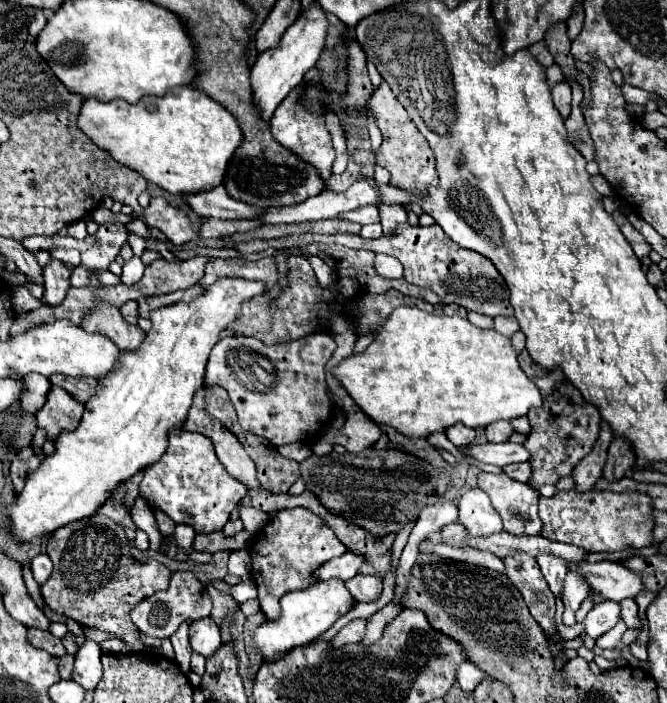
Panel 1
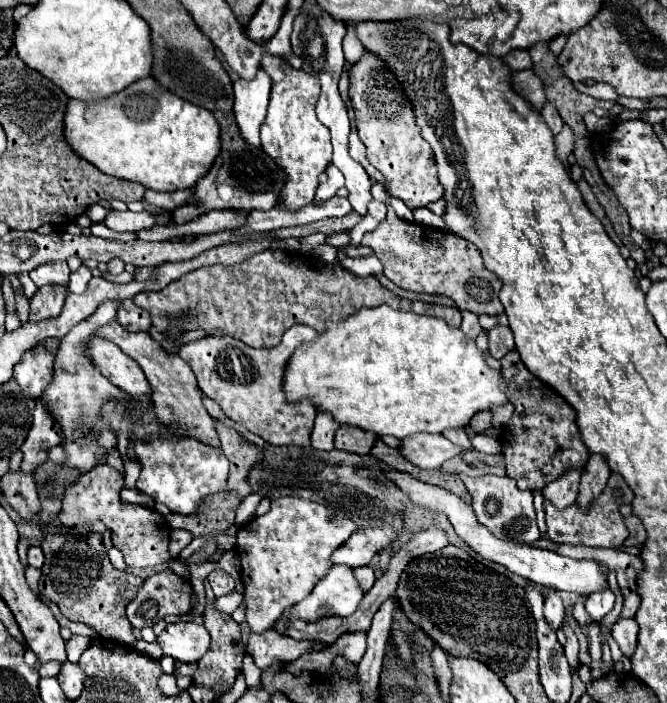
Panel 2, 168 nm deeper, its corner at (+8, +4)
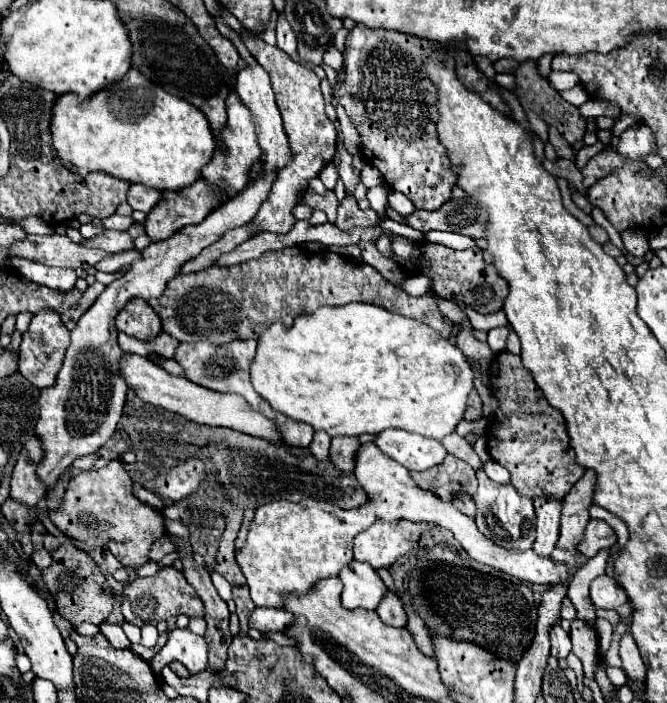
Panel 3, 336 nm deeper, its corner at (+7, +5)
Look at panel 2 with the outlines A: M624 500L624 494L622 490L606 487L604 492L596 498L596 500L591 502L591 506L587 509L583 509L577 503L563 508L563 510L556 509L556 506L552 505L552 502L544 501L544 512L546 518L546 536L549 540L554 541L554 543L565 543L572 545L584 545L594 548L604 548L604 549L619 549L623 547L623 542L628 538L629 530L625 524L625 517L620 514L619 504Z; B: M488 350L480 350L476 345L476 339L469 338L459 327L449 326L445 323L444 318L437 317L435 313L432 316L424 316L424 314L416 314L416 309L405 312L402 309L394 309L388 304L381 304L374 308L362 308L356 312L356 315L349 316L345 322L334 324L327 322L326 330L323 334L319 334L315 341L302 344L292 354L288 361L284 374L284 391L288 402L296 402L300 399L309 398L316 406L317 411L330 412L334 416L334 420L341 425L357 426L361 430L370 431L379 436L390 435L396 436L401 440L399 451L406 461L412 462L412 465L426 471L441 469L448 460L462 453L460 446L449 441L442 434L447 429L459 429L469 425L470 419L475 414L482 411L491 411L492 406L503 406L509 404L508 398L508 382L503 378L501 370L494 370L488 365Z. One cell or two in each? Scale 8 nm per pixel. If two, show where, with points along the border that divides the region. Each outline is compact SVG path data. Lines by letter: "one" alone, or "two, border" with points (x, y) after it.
A: one
B: two, border (441, 433), (413, 433), (401, 440)

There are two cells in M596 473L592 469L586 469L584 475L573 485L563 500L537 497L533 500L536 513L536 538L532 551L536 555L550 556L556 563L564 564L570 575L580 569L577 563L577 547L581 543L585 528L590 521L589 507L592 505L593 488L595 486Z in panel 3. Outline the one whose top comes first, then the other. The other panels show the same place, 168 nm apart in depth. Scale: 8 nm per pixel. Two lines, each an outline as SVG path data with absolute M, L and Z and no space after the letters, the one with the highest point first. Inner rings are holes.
M586 469L584 475L562 500L559 537L550 557L556 563L564 564L570 575L580 569L576 559L577 547L590 521L589 507L592 505L595 480L595 471Z
M545 497L532 500L536 513L536 538L532 551L536 555L551 556L559 537L562 500Z

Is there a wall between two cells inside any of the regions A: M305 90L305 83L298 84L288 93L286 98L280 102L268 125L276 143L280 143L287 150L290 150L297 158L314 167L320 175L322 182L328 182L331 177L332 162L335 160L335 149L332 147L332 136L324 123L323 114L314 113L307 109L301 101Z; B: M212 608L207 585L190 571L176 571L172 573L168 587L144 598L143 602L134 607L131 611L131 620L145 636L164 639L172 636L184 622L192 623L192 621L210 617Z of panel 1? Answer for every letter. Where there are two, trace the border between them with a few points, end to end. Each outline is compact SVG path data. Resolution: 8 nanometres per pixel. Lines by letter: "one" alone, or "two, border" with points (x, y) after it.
A: one
B: one

